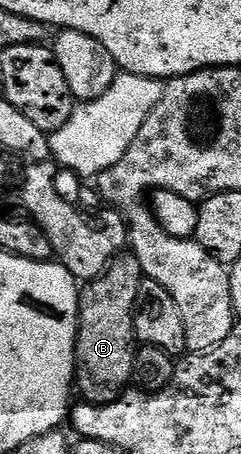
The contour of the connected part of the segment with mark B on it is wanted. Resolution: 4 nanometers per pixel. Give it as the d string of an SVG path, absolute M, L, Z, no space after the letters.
M131 253L117 255L111 267L80 293L80 332L76 335L75 390L86 403L114 403L129 390L138 340L134 329L138 289L145 281L142 265Z

